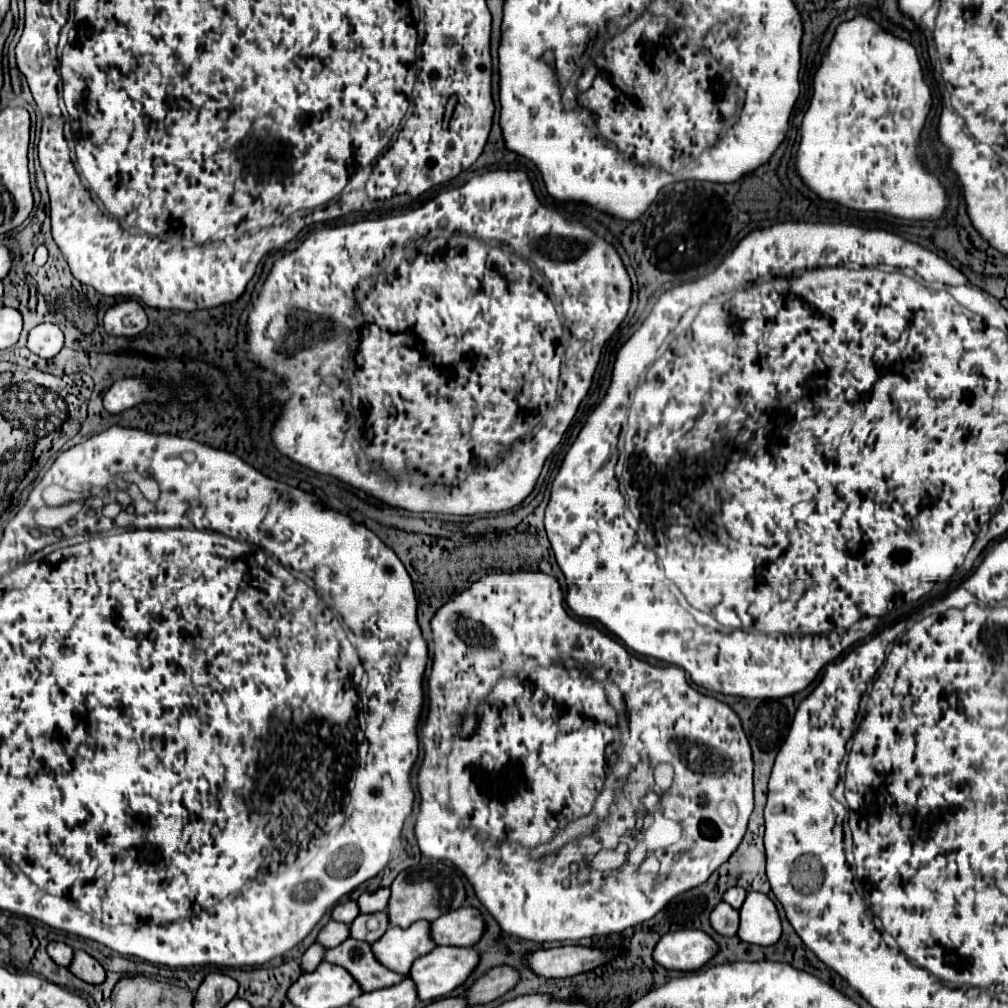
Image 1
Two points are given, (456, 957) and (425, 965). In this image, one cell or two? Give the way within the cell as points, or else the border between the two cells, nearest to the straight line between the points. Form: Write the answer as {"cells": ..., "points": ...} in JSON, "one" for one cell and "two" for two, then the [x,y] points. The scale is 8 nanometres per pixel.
{"cells":"one","points":[[439,958]]}

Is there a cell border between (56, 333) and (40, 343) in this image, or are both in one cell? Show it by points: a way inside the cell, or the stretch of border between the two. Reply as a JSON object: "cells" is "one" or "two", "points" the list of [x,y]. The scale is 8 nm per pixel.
{"cells":"one","points":[[40,339]]}

